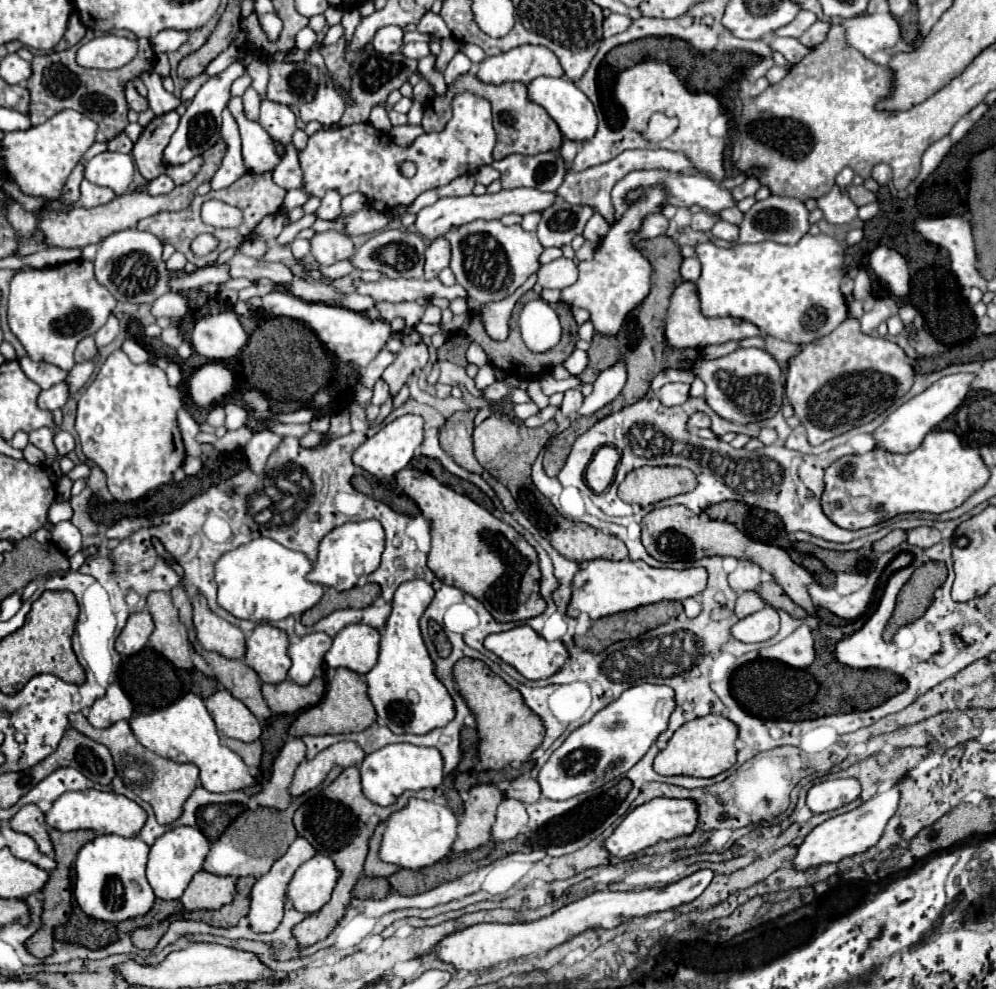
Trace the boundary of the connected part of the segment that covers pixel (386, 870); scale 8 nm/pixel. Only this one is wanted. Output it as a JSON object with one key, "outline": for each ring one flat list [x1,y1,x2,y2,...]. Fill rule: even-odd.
{"outline":[[379,824,375,834,371,836,369,842,369,854,367,854,367,862,365,862,365,874,373,876,373,878,389,878,391,874,395,874,399,868,393,864,385,864,379,860,379,846,381,846,381,838,385,832,385,824]]}

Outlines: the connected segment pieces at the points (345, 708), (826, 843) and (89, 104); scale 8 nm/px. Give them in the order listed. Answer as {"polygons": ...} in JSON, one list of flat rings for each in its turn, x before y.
{"polygons":[[[337,668,337,672,333,674,327,686,325,698,319,704,301,712,297,720,291,724,289,734,297,738,319,736,319,734,351,734,351,732,367,730,371,724,375,724,375,720,377,720,377,712,369,700,363,676,355,674,349,668]],[[891,788,889,792,877,794,871,800,863,802,859,808,839,814,835,818,825,820,823,824,815,826,805,840,797,846,797,854,793,858,793,868,795,870,809,870,809,868,817,868,821,864,837,864,847,856,855,856,861,854,865,850,869,850,871,846,875,846,883,834,883,828,887,824,887,820,893,816,895,808,899,804,899,790]],[[117,30,117,34,137,40,137,44,139,44,139,54,131,60,131,68,125,68,125,72,93,72,93,70,77,66,77,62,75,62,77,46,63,50,63,52,53,52,53,54,37,54,33,58,33,62,31,62,33,74,27,82,27,88,31,92,29,118,31,118,33,126,47,122,53,114,57,114,65,108,73,108,73,110,85,114,87,118,91,118,93,122,97,122,97,126,99,126,97,142,109,142,119,132,125,130,125,126,129,124,127,102,125,102,125,82,139,78,141,70,153,70,155,52,147,38,137,38,129,30]]]}

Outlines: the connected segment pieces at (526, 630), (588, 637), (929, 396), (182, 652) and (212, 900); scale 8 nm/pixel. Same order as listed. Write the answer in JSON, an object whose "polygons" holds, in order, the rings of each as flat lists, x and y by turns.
{"polygons":[[[525,624,523,626,515,626,511,630,507,630,507,632,489,634,485,638,485,648,491,650,493,654,497,654,507,664,515,666,529,680,541,680,541,678,553,676,557,670,561,670,561,666,569,658,569,652,567,652,563,642,547,642,531,626,525,626]],[[657,602,653,606,641,606,625,614,611,614,609,618,599,618,587,634,577,636,577,644,589,652,601,652,613,642,625,638,637,638,667,620,683,612,681,602]],[[951,374,951,376,943,376,941,380,937,380,933,386,929,386,925,392,921,392,919,396,911,398,909,402,905,402,903,406,899,406,875,432,873,436,877,438,877,446,887,448,889,452,911,452,917,446,921,446,923,438,939,424,943,422,949,414,953,414,957,410,957,406,965,400,969,386,973,382,973,374]],[[151,592,147,596,147,608,153,616,155,630,149,638,149,644,173,662,179,670,193,670,191,660,191,644,187,638,187,630,177,616,177,608,167,592]],[[205,870,197,872,181,896,185,910,219,910,233,902,237,892,231,876,215,876]]]}

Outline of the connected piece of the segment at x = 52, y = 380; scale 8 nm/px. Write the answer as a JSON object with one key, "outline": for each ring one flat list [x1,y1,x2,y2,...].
{"outline":[[25,356,19,360,19,364,21,370,27,374,27,378,39,384,41,388,51,388,67,378,67,370,61,370,59,366,53,366,49,362,35,362]]}

